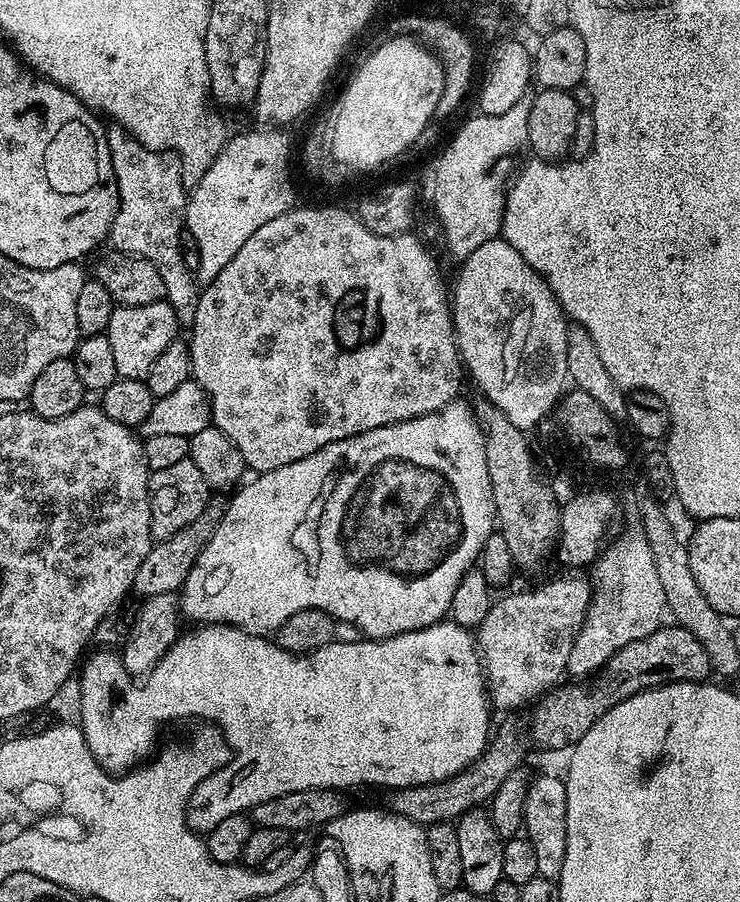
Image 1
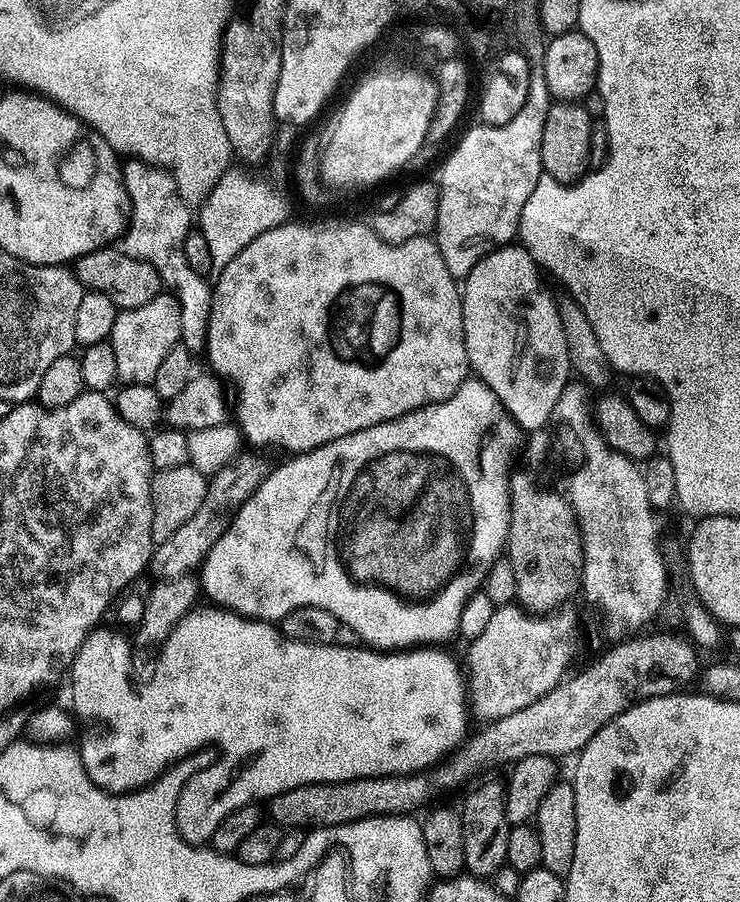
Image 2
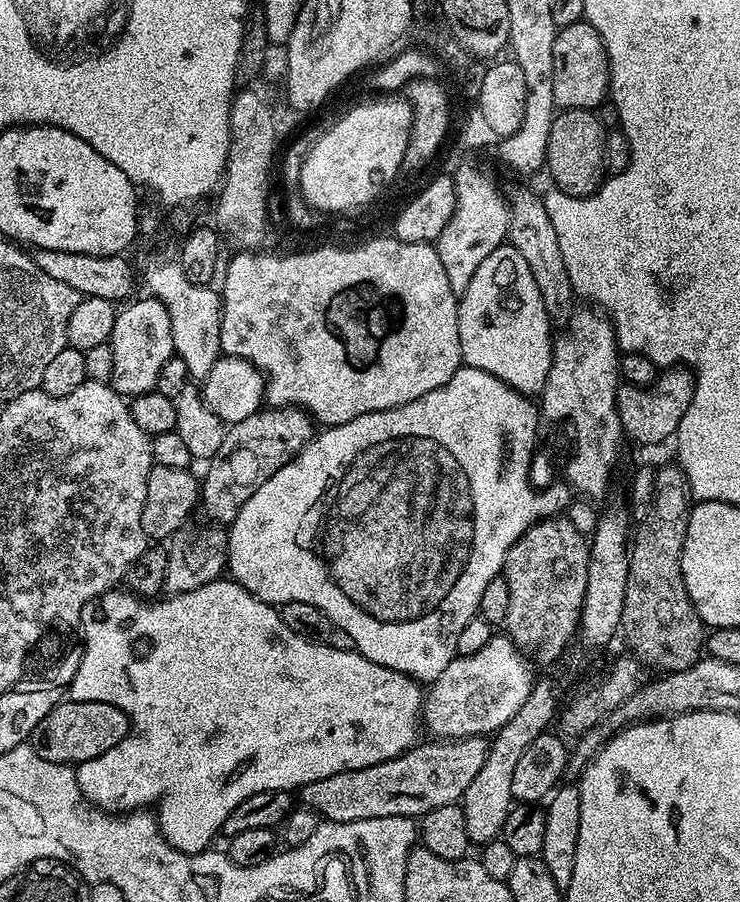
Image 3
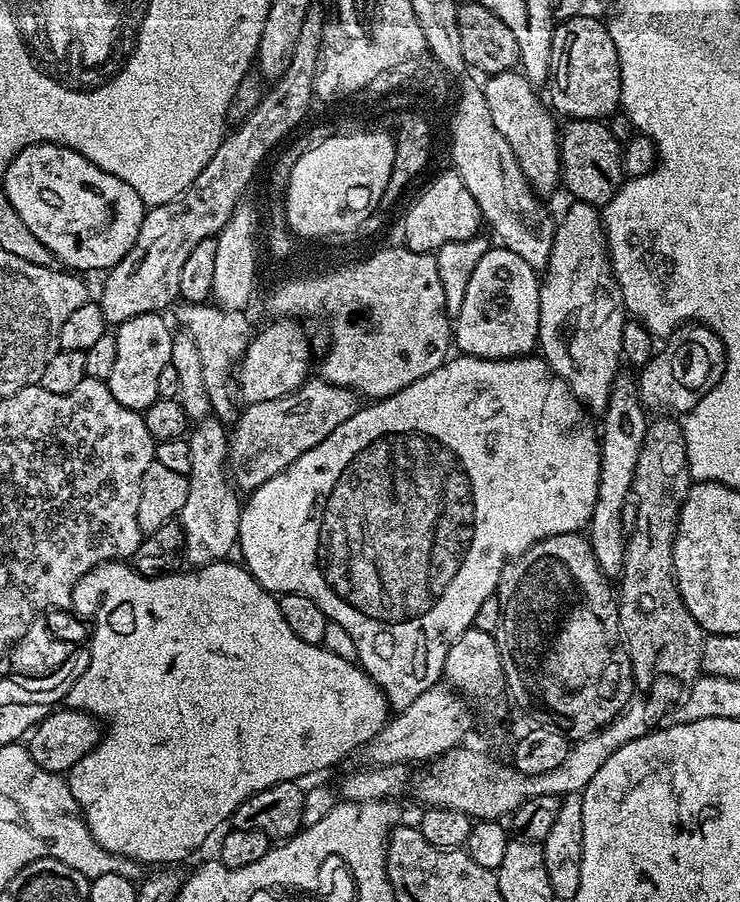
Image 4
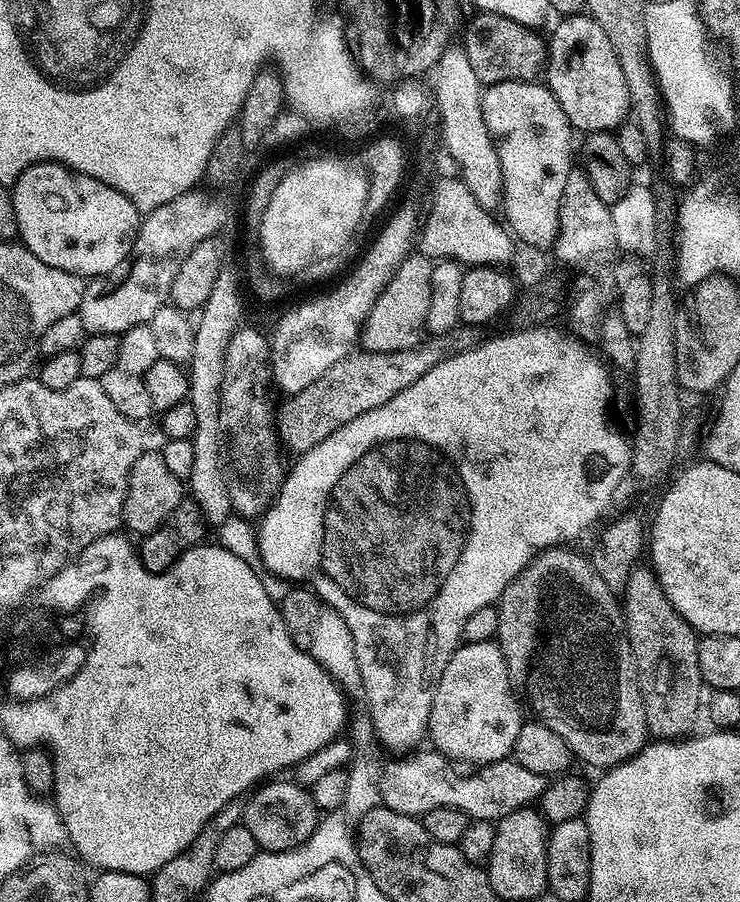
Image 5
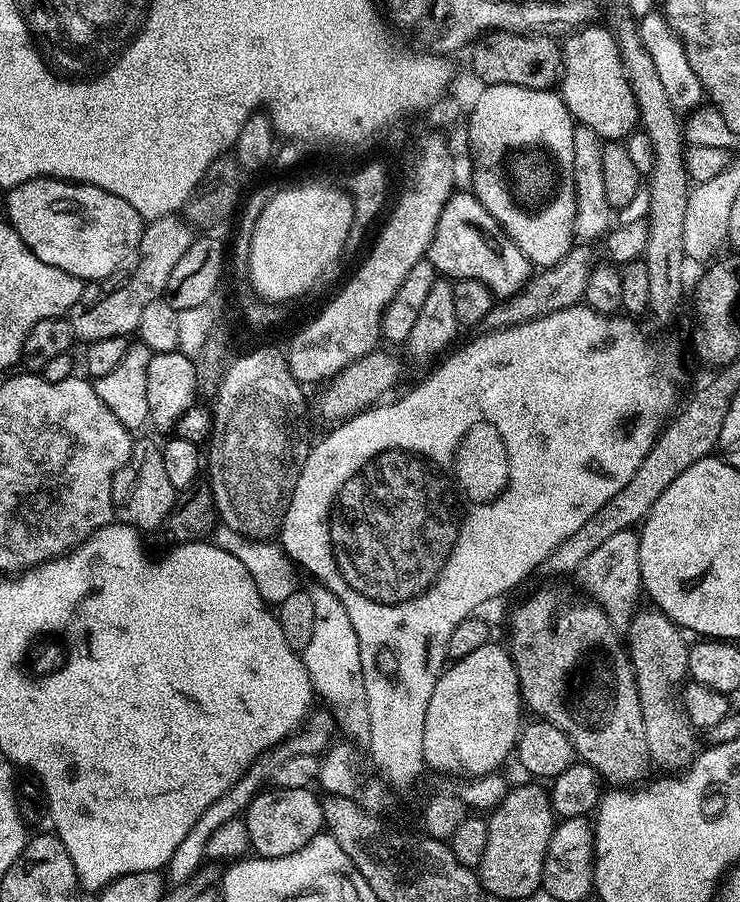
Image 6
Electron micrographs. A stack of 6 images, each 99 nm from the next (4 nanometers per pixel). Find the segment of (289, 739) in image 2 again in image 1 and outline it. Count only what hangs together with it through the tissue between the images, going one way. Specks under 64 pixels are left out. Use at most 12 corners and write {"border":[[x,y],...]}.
{"border":[[451,622],[288,652],[204,624],[80,676],[109,774],[201,716],[207,834],[311,788],[441,784],[490,743]]}

